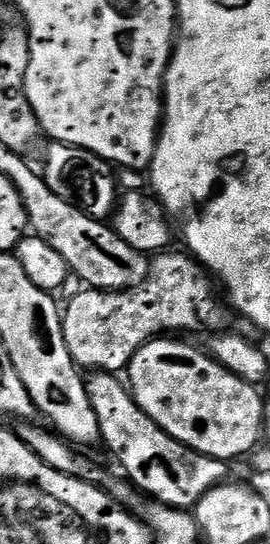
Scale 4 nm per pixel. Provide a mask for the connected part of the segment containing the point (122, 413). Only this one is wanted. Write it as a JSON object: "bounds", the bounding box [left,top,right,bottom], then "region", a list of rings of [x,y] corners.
{"bounds":[86,371,228,510],"region":[[[102,371],[92,372],[86,378],[89,403],[93,403],[93,411],[97,411],[102,444],[104,446],[107,444],[107,449],[115,456],[116,463],[127,472],[124,473],[126,480],[130,481],[140,493],[152,501],[160,501],[161,504],[167,505],[171,509],[194,510],[197,502],[208,491],[228,480],[228,462],[218,461],[209,455],[201,455],[197,451],[185,447],[185,443],[173,439],[173,435],[169,435],[156,421],[149,419],[149,415],[145,415],[145,411],[131,396],[130,388],[119,380],[120,378],[116,374]]]}

